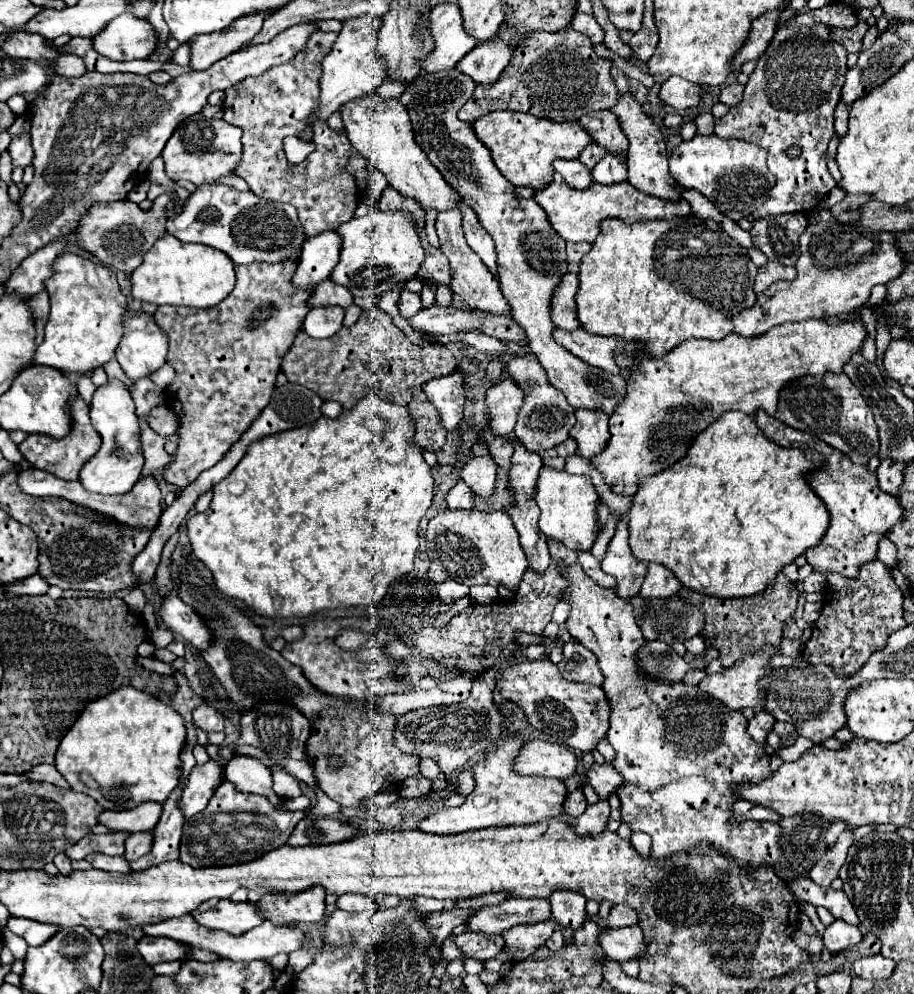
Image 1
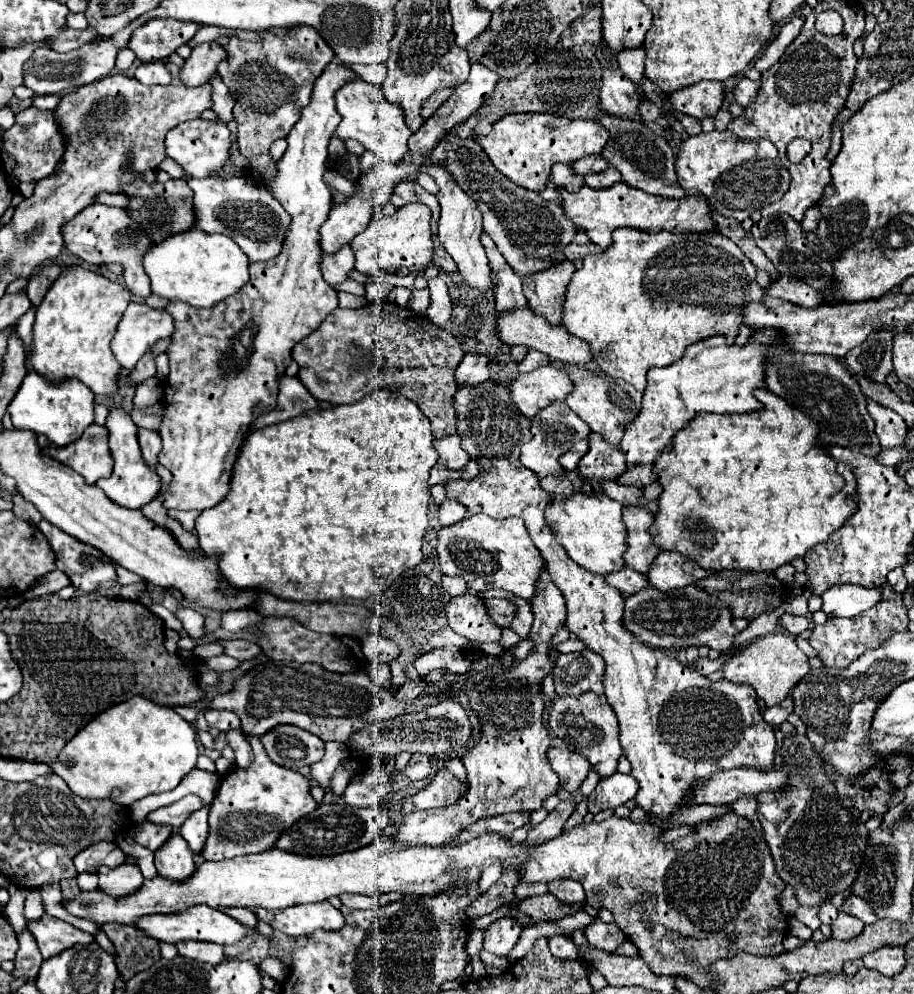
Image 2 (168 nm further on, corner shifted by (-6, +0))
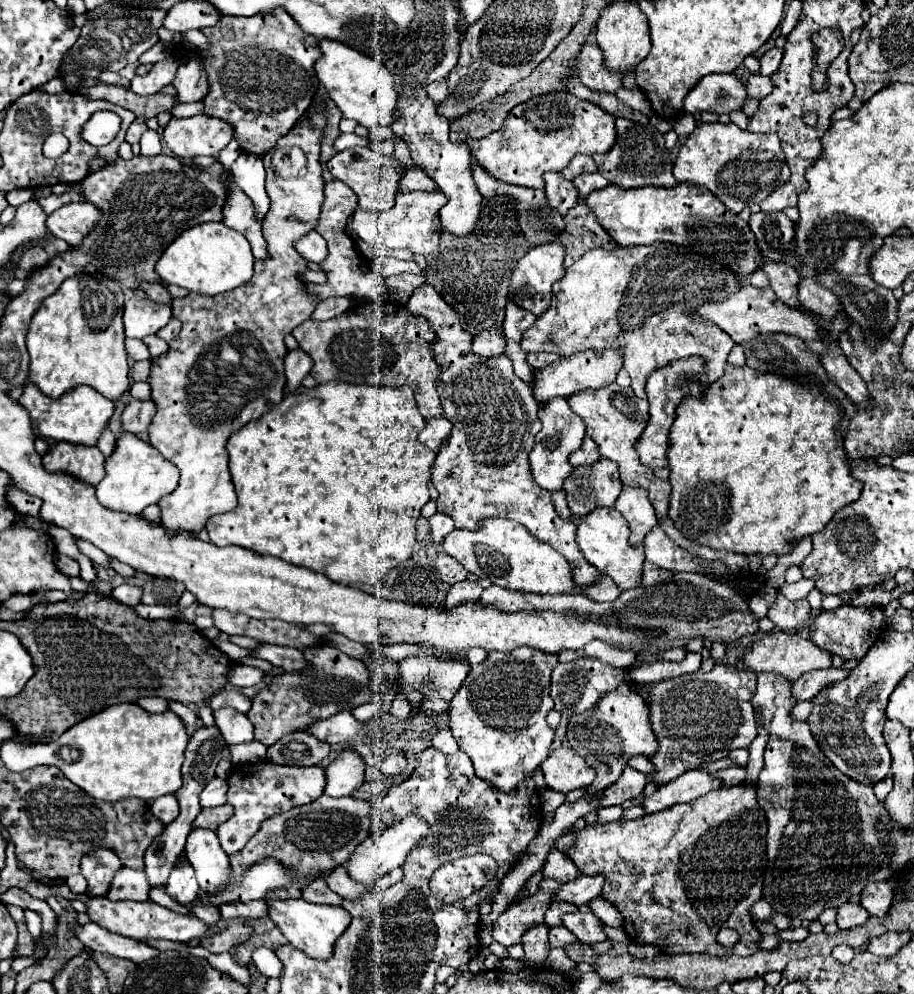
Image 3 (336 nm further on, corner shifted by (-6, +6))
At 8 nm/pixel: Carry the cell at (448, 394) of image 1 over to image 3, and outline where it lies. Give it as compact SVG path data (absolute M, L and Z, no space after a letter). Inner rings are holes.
M489 329L479 333L473 339L473 353L477 355L485 355L485 357L493 357L493 355L501 355L505 351L505 333L503 329Z

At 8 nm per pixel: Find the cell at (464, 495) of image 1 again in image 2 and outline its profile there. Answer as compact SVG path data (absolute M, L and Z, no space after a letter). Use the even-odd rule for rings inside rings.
M445 499L439 505L439 523L447 527L457 523L459 519L465 519L465 507L457 499Z

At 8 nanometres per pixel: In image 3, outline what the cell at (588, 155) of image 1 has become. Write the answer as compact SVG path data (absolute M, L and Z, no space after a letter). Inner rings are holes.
M577 155L577 157L573 157L571 163L561 171L561 175L571 181L573 177L577 177L577 175L581 175L581 173L595 173L595 171L597 171L597 167L595 167L595 163L593 163L593 159L591 159L589 155Z

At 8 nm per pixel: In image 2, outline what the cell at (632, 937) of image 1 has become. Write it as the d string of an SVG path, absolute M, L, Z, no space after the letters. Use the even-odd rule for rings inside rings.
M595 919L587 931L585 931L585 937L591 945L603 949L603 951L615 951L617 947L621 947L625 935L623 931L619 931L617 923L603 923L599 919Z

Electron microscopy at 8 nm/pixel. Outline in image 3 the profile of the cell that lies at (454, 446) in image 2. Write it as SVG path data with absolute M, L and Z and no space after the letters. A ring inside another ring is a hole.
M431 417L425 421L425 429L419 433L419 441L433 449L433 451L439 451L439 443L443 439L447 439L451 433L451 423L445 419L445 417Z

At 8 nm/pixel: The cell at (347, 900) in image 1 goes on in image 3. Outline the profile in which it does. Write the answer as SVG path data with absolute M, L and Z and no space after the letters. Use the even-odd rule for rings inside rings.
M337 867L333 869L327 877L325 877L327 885L331 891L335 891L337 895L341 895L343 899L357 899L357 897L363 897L365 895L365 889L363 885L355 883L349 879L345 867Z

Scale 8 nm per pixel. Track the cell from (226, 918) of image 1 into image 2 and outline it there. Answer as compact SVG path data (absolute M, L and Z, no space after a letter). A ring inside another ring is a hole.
M199 905L199 907L191 907L183 913L167 913L167 915L147 915L141 917L137 921L139 929L143 929L149 937L157 939L157 941L165 941L165 943L177 943L177 941L207 941L207 943L219 943L219 945L237 945L247 933L249 927L239 923L237 919L229 917L227 913L207 907L207 905Z

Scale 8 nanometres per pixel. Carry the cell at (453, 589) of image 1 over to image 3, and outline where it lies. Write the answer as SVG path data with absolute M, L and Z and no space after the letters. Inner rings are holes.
M439 551L439 555L437 555L435 569L439 571L441 581L445 581L445 583L449 583L449 585L467 579L467 569L463 569L463 565L459 565L459 561L451 559L447 553L441 553L441 551Z

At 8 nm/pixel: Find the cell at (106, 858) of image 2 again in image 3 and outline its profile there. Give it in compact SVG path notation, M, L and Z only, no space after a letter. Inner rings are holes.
M97 849L85 855L81 861L81 875L87 879L87 895L105 897L119 867L121 861L111 849Z

